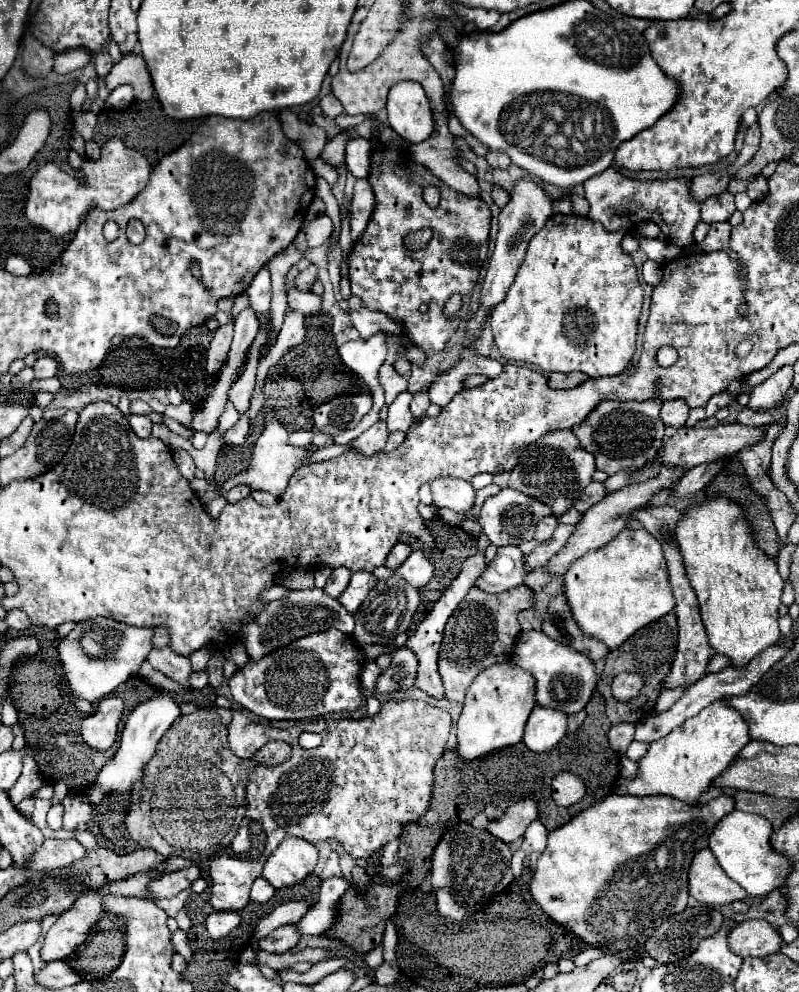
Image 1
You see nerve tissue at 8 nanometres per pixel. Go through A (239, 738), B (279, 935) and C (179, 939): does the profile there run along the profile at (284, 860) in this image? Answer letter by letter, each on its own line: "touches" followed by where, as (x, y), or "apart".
A: touches (287, 837)
B: apart
C: apart

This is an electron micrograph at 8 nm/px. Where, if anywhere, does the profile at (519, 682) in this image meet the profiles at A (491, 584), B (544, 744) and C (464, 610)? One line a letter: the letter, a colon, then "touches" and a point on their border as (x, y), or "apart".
A: apart
B: touches (526, 722)
C: touches (479, 673)

